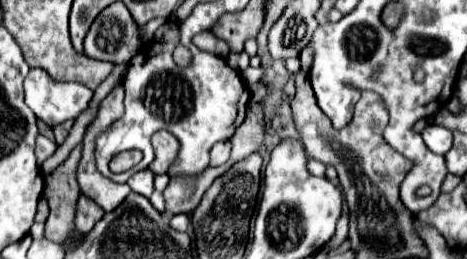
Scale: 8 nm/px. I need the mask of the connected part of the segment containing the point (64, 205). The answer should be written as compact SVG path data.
M78 143L68 159L46 177L46 197L50 205L50 215L46 219L46 237L52 241L66 241L74 233L74 219L80 188L77 182L76 170L82 159L82 143Z

